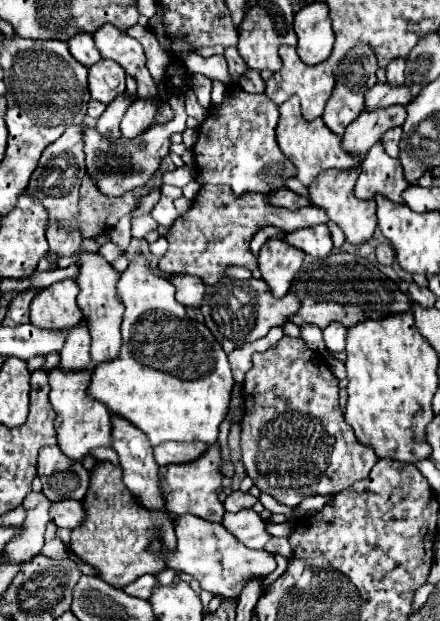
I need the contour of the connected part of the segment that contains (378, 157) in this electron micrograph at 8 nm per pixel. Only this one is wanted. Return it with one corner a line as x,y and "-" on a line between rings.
376,143
362,161
362,171
356,181
356,197
374,199
376,195
384,195
394,203
402,203
400,193
410,183
404,179
404,171
396,159
388,157
384,147

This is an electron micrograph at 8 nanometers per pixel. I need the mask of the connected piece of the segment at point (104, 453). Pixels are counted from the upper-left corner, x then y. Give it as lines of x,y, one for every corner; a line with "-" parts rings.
98,447
92,450
91,455
98,460
107,460
114,465
119,464
117,453
111,447

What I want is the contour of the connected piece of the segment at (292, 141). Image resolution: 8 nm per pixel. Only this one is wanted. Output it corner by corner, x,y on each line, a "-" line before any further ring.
290,97
282,107
280,107
280,121
276,127
276,139
280,149
284,151
286,159
296,167
296,177
308,187
312,179
326,169
352,169
360,165
360,159
350,155
348,151
342,149
342,137
332,133
322,119
306,121
300,115
300,103
296,97

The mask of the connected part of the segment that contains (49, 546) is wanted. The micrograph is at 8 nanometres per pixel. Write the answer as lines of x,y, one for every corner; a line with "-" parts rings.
52,521
48,523
48,529
46,529
46,543
42,547
42,555
50,557
50,559
66,559
68,557
64,543
56,535
56,525

